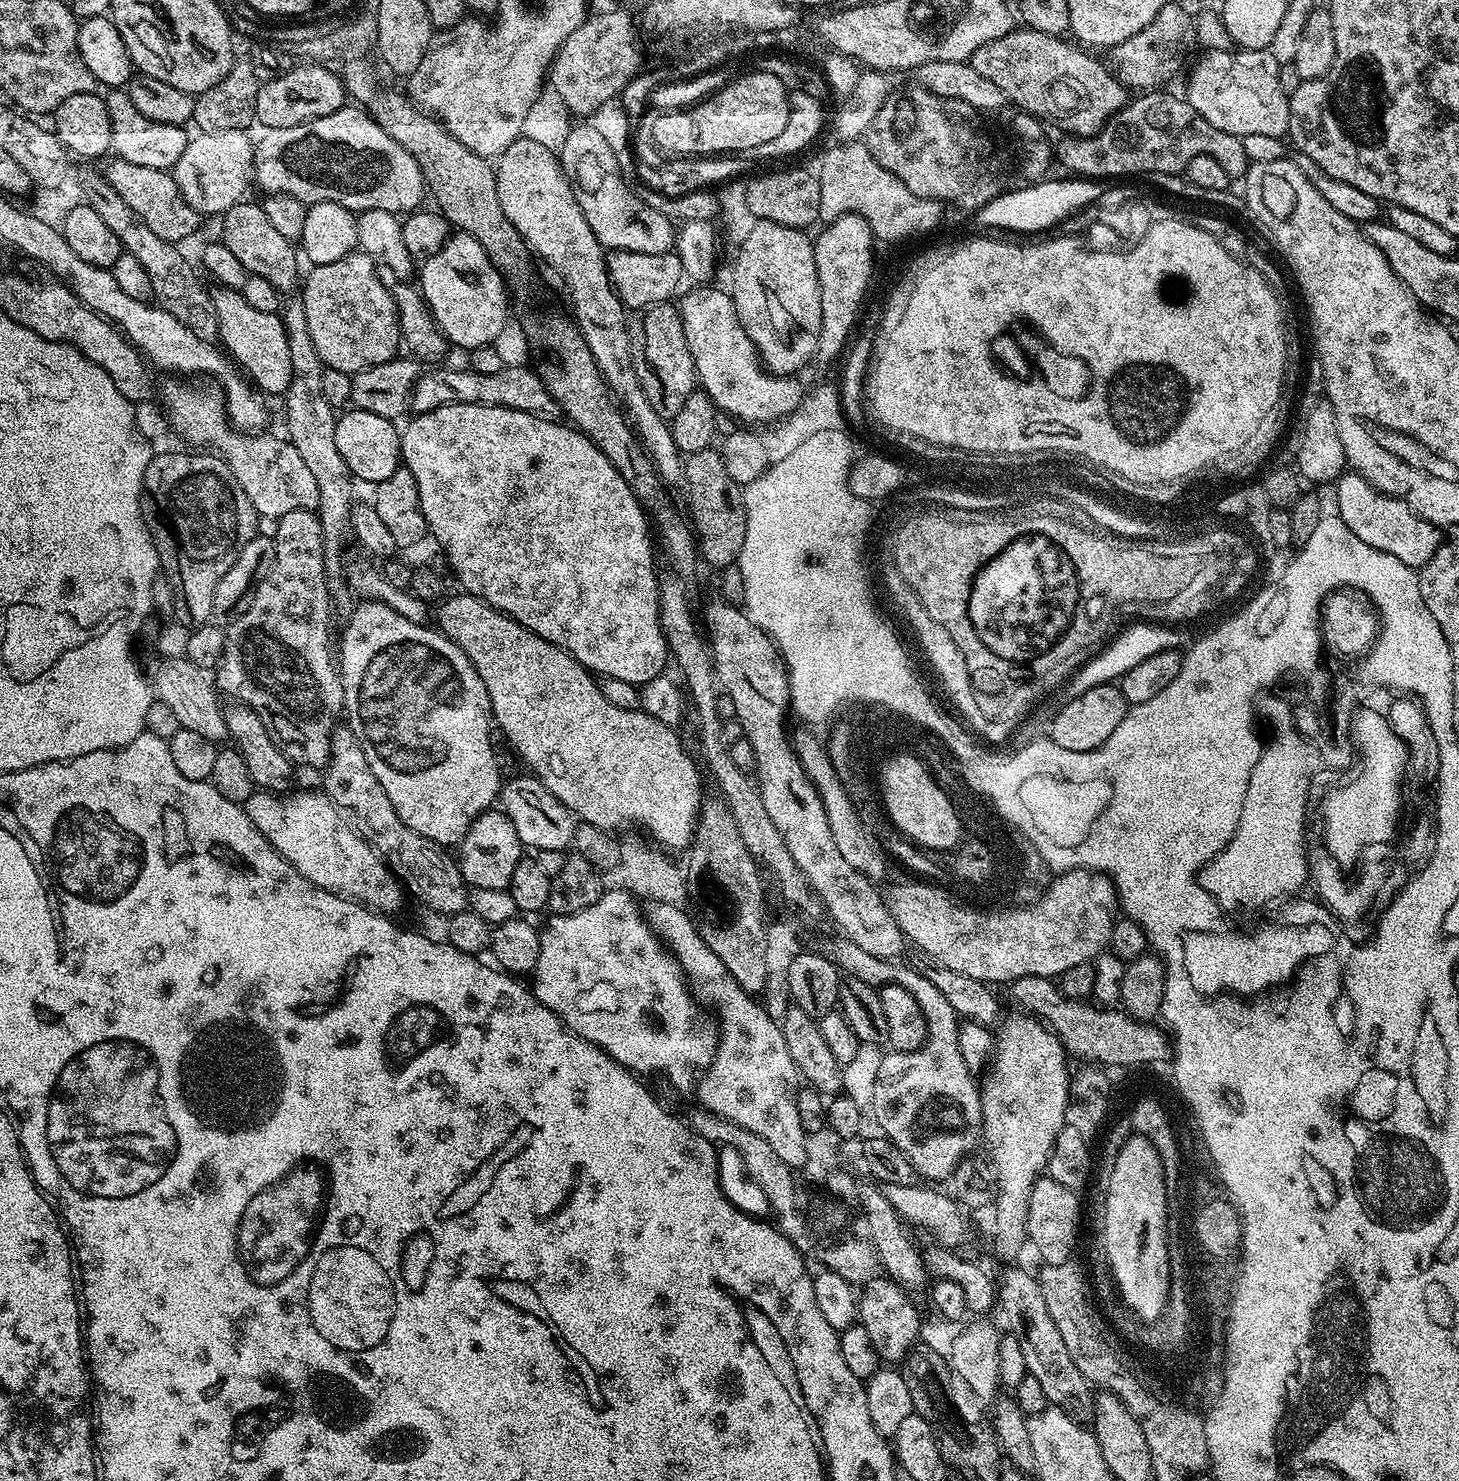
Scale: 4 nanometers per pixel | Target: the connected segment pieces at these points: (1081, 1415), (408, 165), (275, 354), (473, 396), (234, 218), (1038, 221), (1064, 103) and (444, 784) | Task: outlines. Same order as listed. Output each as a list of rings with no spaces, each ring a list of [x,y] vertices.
[[[1008,1266],[1004,1277],[998,1280],[998,1308],[1008,1315],[1013,1324],[1015,1335],[1020,1337],[1022,1358],[1026,1358],[1027,1375],[1038,1378],[1042,1385],[1049,1405],[1060,1408],[1077,1424],[1087,1425],[1094,1415],[1094,1392],[1090,1383],[1079,1372],[1071,1357],[1066,1343],[1062,1340],[1059,1326],[1054,1324],[1047,1312],[1046,1303],[1042,1298],[1042,1286],[1037,1277],[1024,1268]]]
[[[345,106],[334,110],[334,114],[326,114],[319,116],[313,120],[304,120],[298,126],[286,126],[285,128],[269,128],[263,133],[265,136],[258,140],[252,153],[252,162],[254,165],[254,180],[258,185],[260,183],[261,193],[273,196],[274,194],[288,194],[294,198],[298,198],[302,203],[310,205],[318,202],[338,202],[342,206],[346,206],[351,212],[357,214],[366,210],[386,210],[387,212],[395,212],[397,214],[407,214],[415,212],[421,207],[420,204],[426,200],[426,185],[424,175],[420,172],[418,162],[411,154],[402,146],[398,146],[398,142],[394,142],[394,138],[390,138],[390,134],[386,134],[386,130],[382,130],[376,124],[376,121],[368,115],[367,111],[360,106]]]
[[[217,287],[212,292],[212,301],[220,323],[218,340],[226,349],[227,355],[243,369],[247,379],[261,393],[269,397],[284,394],[291,386],[291,364],[287,332],[281,317],[277,314],[262,314],[262,310],[254,310],[254,306],[246,302],[243,291],[234,288]]]
[[[436,366],[433,372],[425,371],[423,375],[421,375],[420,379],[416,381],[416,385],[414,386],[414,390],[412,391],[412,398],[410,401],[410,408],[413,413],[419,414],[422,412],[433,412],[434,410],[438,410],[442,406],[454,406],[455,404],[481,404],[482,406],[502,406],[503,408],[509,408],[510,410],[522,410],[523,412],[529,412],[530,414],[534,414],[542,418],[543,420],[555,420],[559,421],[562,416],[562,411],[560,408],[560,403],[555,400],[554,397],[550,394],[550,390],[544,384],[544,377],[541,375],[539,371],[531,372],[528,368],[512,368],[512,366],[505,366],[502,370],[498,370],[498,374],[478,374],[477,372],[472,371],[471,368],[467,366],[461,366],[461,368],[440,368],[444,366]]]
[[[241,202],[229,212],[223,213],[219,221],[221,222],[219,239],[236,255],[238,262],[242,262],[242,266],[251,275],[266,278],[281,294],[291,293],[293,291],[291,288],[295,284],[297,287],[302,276],[302,271],[300,272],[299,266],[296,265],[297,249],[293,241],[282,238],[282,234],[274,230],[270,218],[266,218],[263,206],[259,203],[248,203]]]
[[[1068,177],[1062,180],[1048,180],[1049,178],[1028,184],[1024,188],[1014,190],[1007,189],[1000,193],[998,198],[992,199],[986,206],[977,211],[976,218],[988,228],[1001,228],[1007,232],[1010,229],[1019,232],[1030,230],[1046,230],[1056,225],[1064,217],[1068,217],[1073,208],[1077,205],[1091,201],[1103,192],[1105,181],[1092,178]]]
[[[1024,26],[979,46],[970,63],[982,78],[990,78],[1005,98],[1011,103],[1013,100],[1017,109],[1041,122],[1053,120],[1064,134],[1093,136],[1115,112],[1124,108],[1130,92],[1105,61],[1103,64],[1092,57],[1095,55],[1091,51],[1064,42],[1059,36],[1034,32]]]
[[[365,599],[363,602],[357,603],[353,607],[351,615],[347,617],[346,623],[348,625],[344,628],[344,637],[341,640],[339,637],[338,640],[338,667],[344,691],[346,720],[348,716],[347,731],[352,733],[353,740],[363,750],[366,762],[370,762],[370,770],[374,770],[378,782],[382,782],[382,790],[386,790],[386,794],[390,798],[394,810],[402,818],[402,822],[406,822],[406,826],[410,826],[410,830],[422,834],[436,844],[441,846],[459,845],[473,820],[481,816],[483,812],[489,811],[497,803],[502,787],[500,764],[496,761],[495,750],[492,749],[492,732],[494,733],[493,725],[490,723],[492,707],[482,678],[478,678],[470,658],[466,658],[464,651],[453,640],[449,640],[443,632],[432,626],[415,625],[414,622],[407,621],[390,606],[386,606],[378,600]]]

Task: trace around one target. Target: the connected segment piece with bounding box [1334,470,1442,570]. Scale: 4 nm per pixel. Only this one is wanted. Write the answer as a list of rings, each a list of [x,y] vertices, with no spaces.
[[[1351,470],[1345,471],[1340,479],[1335,481],[1335,488],[1335,511],[1340,521],[1354,534],[1358,534],[1358,538],[1362,538],[1366,546],[1374,546],[1374,550],[1382,550],[1382,554],[1394,554],[1398,562],[1417,570],[1428,564],[1430,558],[1434,558],[1442,543],[1441,529],[1410,510],[1406,501],[1377,492],[1370,481],[1364,480]]]

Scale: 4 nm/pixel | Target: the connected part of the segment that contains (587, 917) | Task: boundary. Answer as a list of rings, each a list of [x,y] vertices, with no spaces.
[[[609,888],[600,895],[598,902],[594,902],[594,906],[586,906],[586,910],[578,910],[578,914],[570,914],[569,916],[549,915],[547,917],[548,925],[545,928],[541,927],[539,929],[540,949],[538,950],[538,962],[530,976],[530,979],[532,979],[530,991],[536,997],[536,1001],[539,1004],[546,1006],[555,1016],[560,1017],[564,1025],[571,1032],[576,1033],[579,1039],[589,1040],[595,1048],[600,1048],[611,1060],[616,1060],[617,1063],[628,1069],[629,1072],[639,1074],[644,1078],[648,1078],[651,1072],[657,1072],[658,1075],[665,1076],[678,1091],[688,1092],[691,1088],[693,1091],[694,1076],[692,1080],[692,1068],[704,1070],[712,1063],[718,1043],[718,1030],[713,1025],[714,1020],[711,1015],[708,1015],[708,1017],[700,1013],[702,1011],[701,1005],[698,1003],[696,997],[692,995],[679,962],[664,947],[660,937],[648,927],[647,919],[642,915],[641,909],[640,912],[636,909],[636,905],[638,905],[638,900],[631,892]]]

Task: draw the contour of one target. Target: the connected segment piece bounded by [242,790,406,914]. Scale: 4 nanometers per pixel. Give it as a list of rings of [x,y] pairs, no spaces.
[[[256,790],[242,807],[248,813],[250,822],[254,822],[254,826],[267,838],[270,846],[274,846],[276,853],[286,862],[290,862],[294,870],[298,870],[298,874],[302,874],[311,884],[325,888],[327,892],[337,892],[339,896],[354,900],[357,904],[363,904],[374,912],[396,914],[392,912],[398,911],[403,906],[406,892],[392,869],[388,867],[384,857],[356,831],[342,815],[341,809],[337,808],[334,801],[323,791],[296,791],[292,790],[280,795]]]

